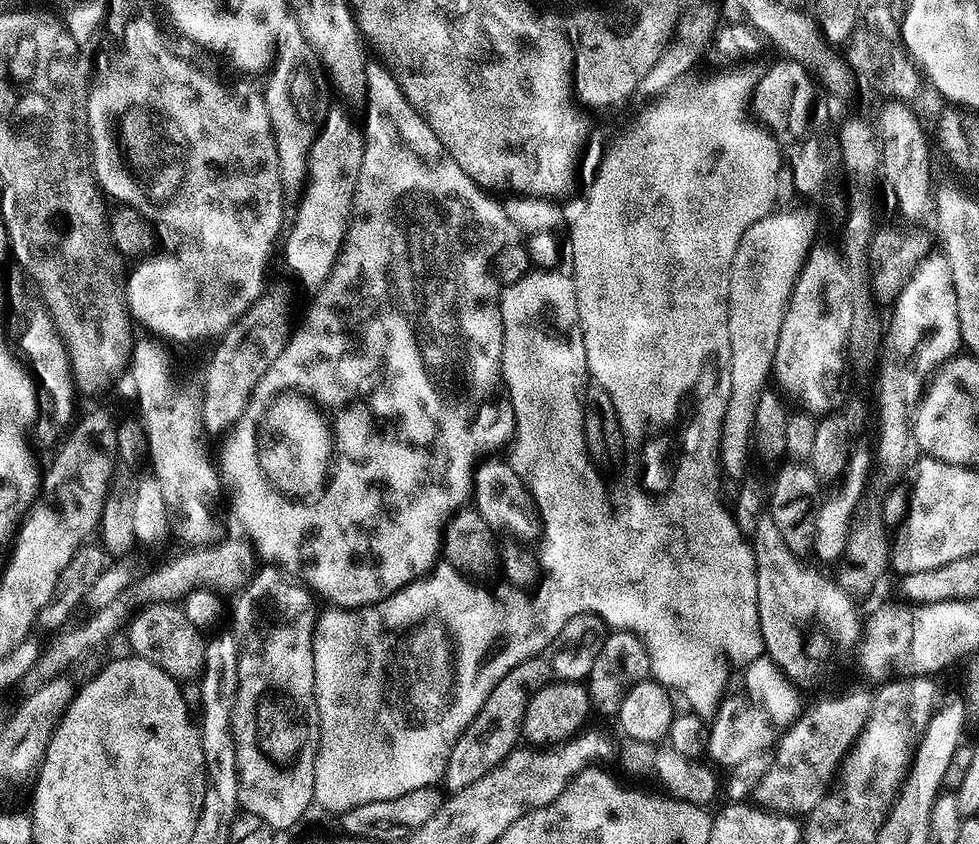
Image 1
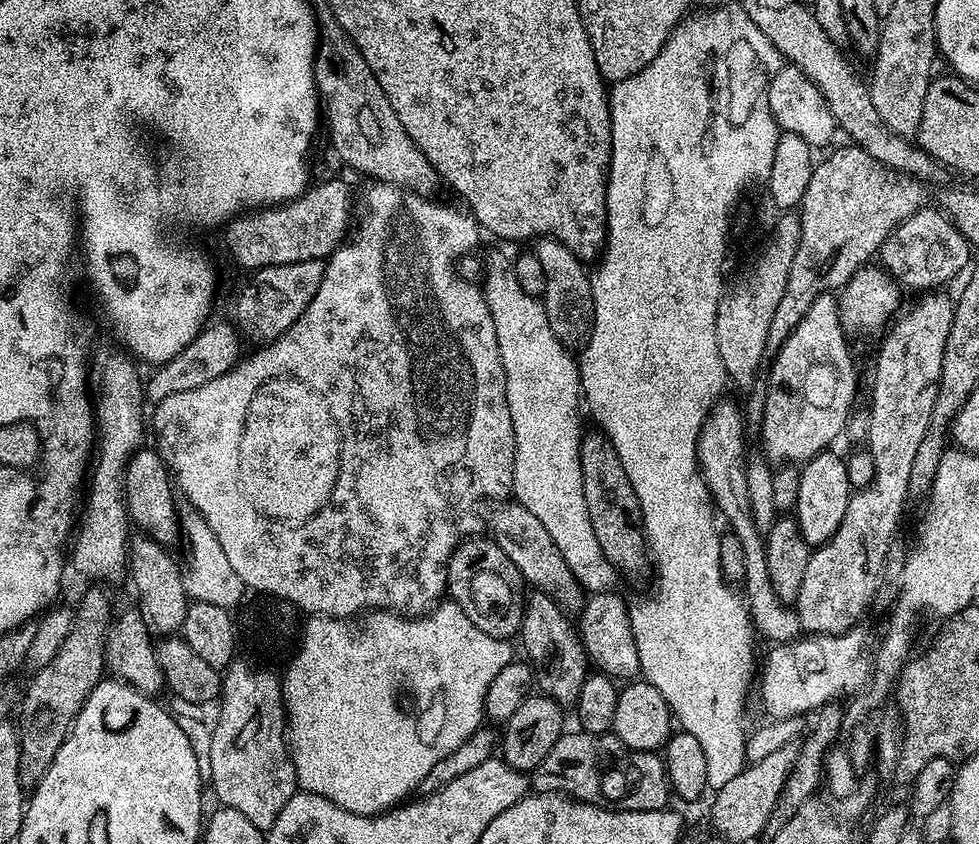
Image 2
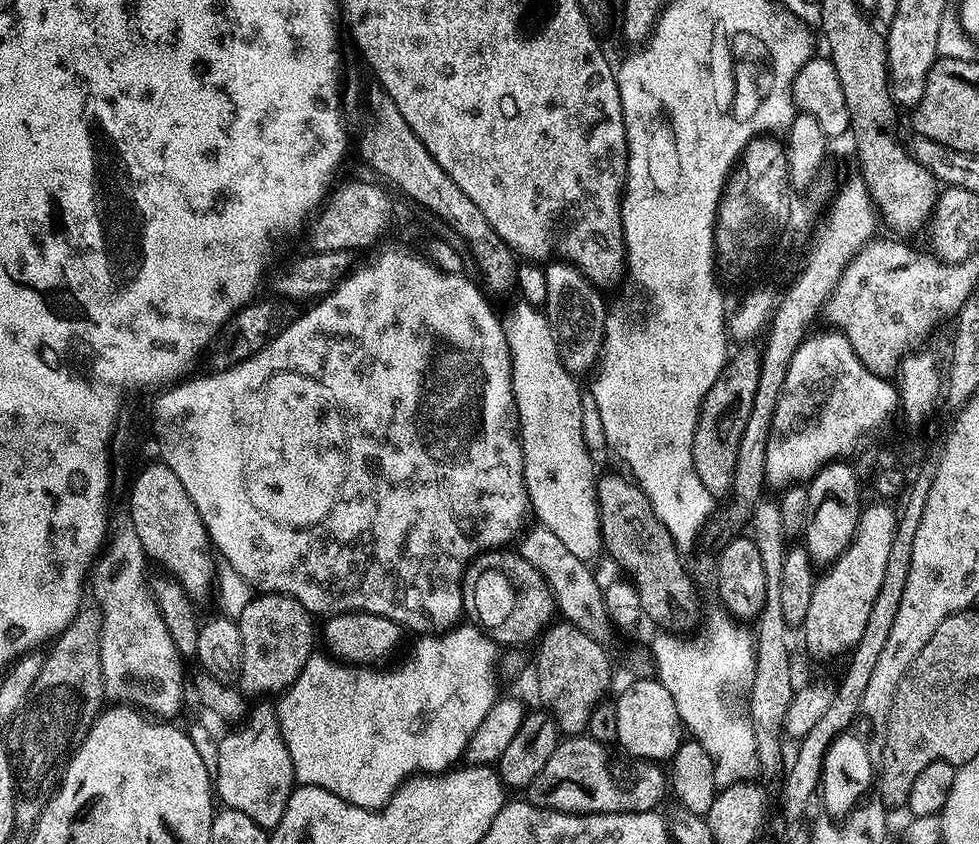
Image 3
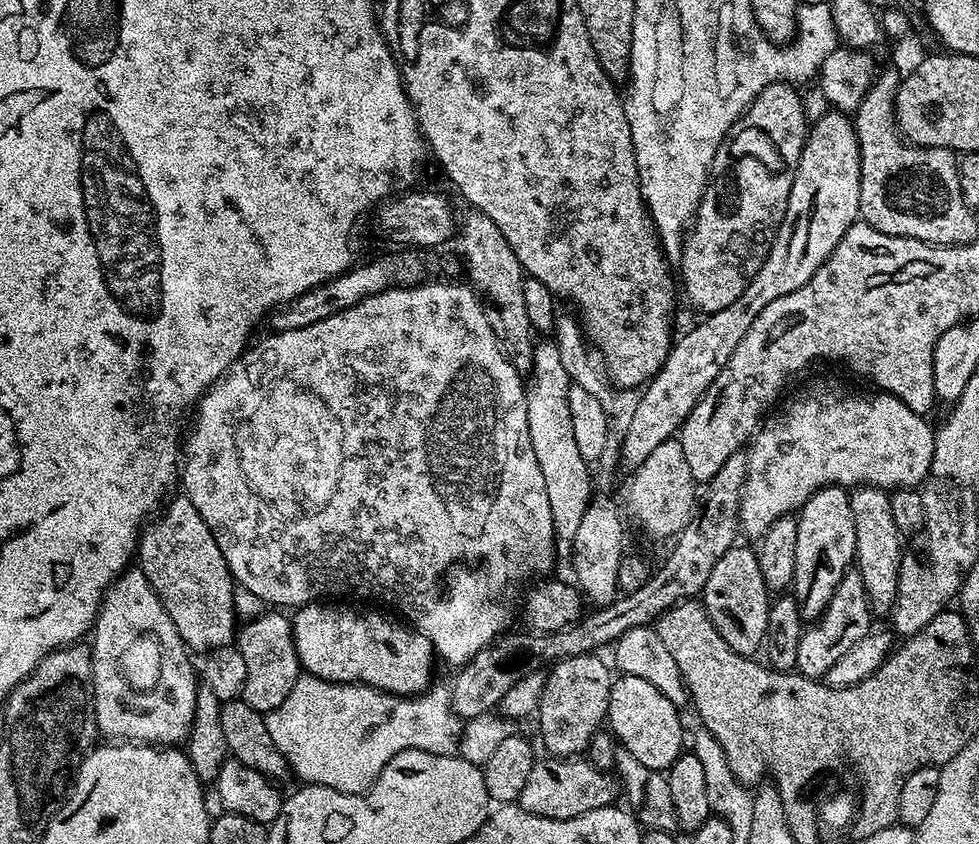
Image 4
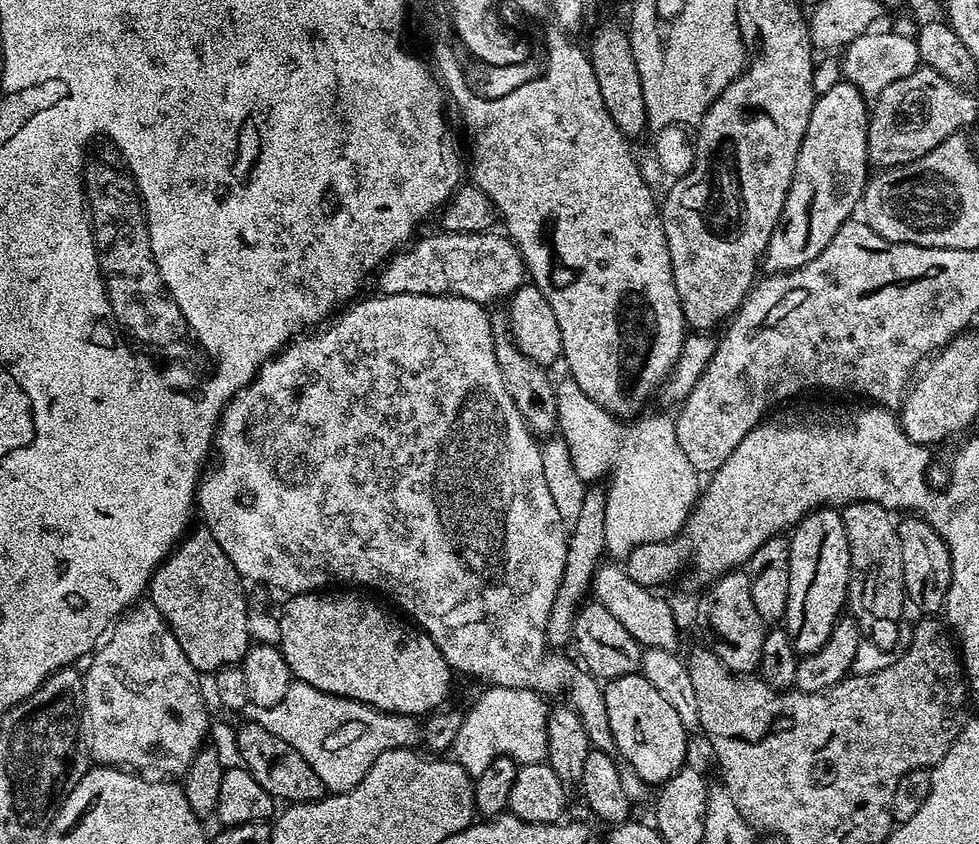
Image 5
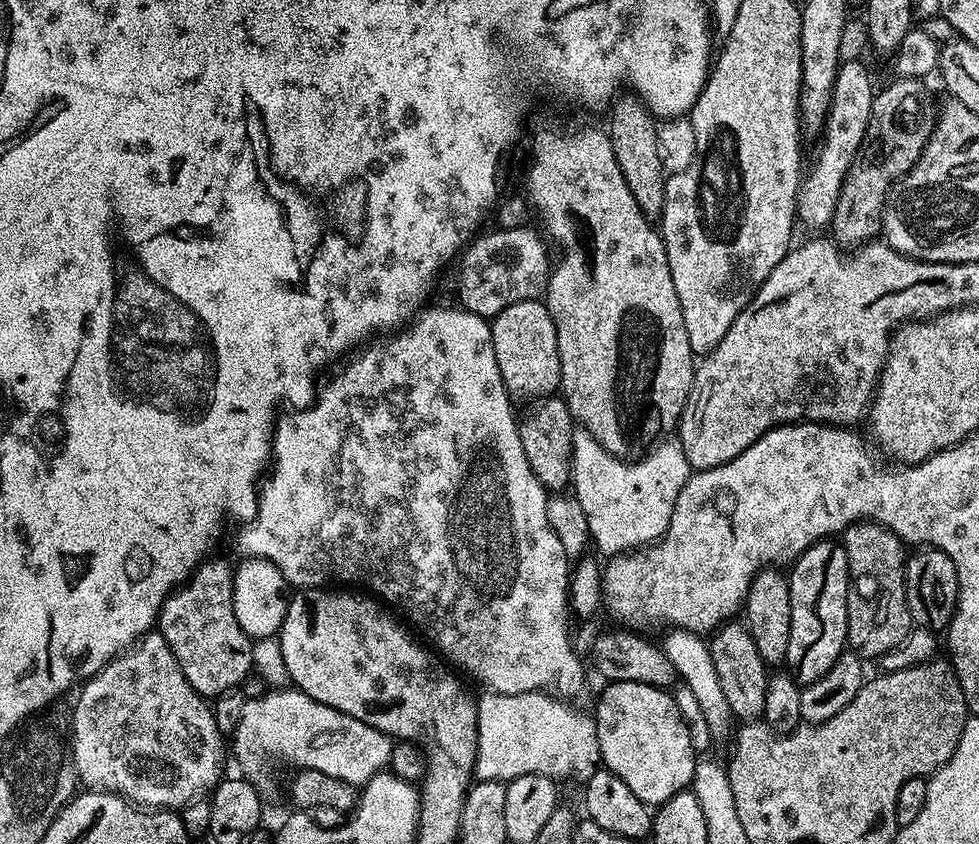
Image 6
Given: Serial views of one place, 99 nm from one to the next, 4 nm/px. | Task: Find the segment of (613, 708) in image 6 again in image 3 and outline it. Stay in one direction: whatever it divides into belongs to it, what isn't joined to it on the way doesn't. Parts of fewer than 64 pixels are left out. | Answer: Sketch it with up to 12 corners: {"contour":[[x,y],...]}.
{"contour":[[655,678],[614,700],[629,757],[668,762],[682,743],[678,706]]}

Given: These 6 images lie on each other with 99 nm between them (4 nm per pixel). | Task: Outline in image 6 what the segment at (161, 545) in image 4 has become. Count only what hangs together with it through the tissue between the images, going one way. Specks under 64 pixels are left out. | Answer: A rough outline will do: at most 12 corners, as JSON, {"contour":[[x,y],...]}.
{"contour":[[206,558],[164,599],[158,631],[215,698],[249,679],[234,568]]}

